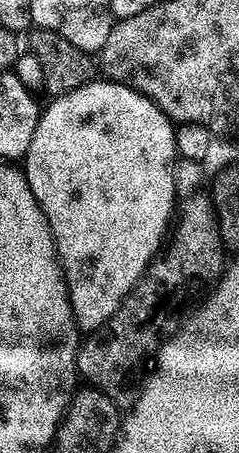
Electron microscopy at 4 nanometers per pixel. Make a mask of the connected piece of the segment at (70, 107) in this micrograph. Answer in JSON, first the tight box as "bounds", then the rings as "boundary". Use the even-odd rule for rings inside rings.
{"bounds":[22,79,178,331],"boundary":[[[93,79],[74,91],[63,93],[60,97],[52,97],[49,102],[48,106],[46,104],[43,106],[38,123],[34,127],[34,139],[30,139],[30,147],[24,152],[22,168],[25,179],[30,183],[30,191],[34,191],[34,199],[40,204],[48,220],[48,229],[56,244],[60,272],[64,274],[64,281],[68,285],[68,298],[77,330],[91,331],[97,329],[99,325],[104,325],[106,319],[110,319],[110,315],[118,311],[129,291],[140,282],[140,276],[146,272],[152,258],[160,252],[162,242],[169,232],[170,222],[174,217],[174,202],[177,200],[172,179],[172,163],[178,157],[176,131],[171,119],[150,98],[143,97],[137,89],[120,85],[117,81]]]}

